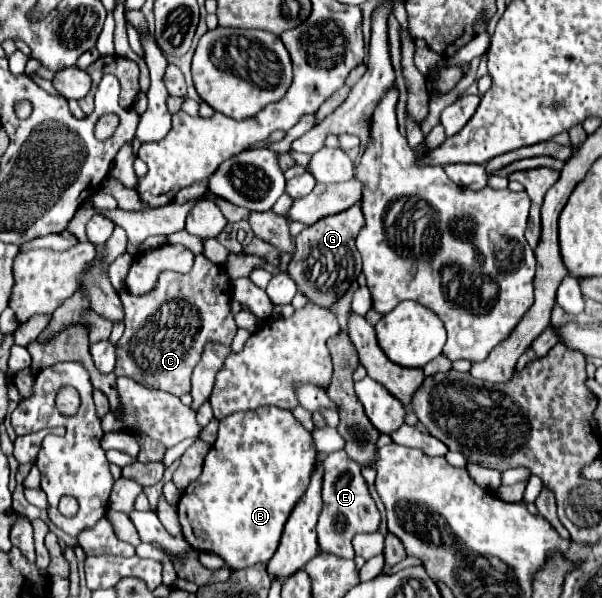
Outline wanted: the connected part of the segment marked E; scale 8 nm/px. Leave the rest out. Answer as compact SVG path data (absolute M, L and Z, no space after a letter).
M344 450L328 454L324 458L322 466L324 466L324 484L322 484L324 508L318 518L318 526L316 526L320 550L332 552L332 554L344 556L344 558L354 558L352 538L356 534L378 532L380 514L378 514L376 504L368 492L368 486L366 486L362 472L360 472L360 466L356 466L356 462Z

